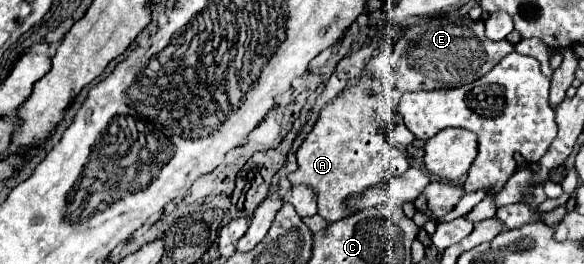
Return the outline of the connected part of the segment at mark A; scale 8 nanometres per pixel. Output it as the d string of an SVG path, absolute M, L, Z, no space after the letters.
M362 77L356 85L344 89L334 101L330 101L322 109L316 127L312 129L312 133L306 137L306 141L298 149L298 153L296 153L298 169L288 175L288 181L292 185L300 185L300 183L308 185L316 193L318 215L322 215L326 221L332 223L332 221L350 217L354 213L354 209L350 209L346 205L348 197L362 195L366 189L370 189L382 181L390 181L392 177L402 175L410 167L408 157L390 141L390 135L388 135L388 127L396 125L400 119L400 115L396 111L398 99L400 99L400 93L394 89L392 83L384 83L376 77Z

